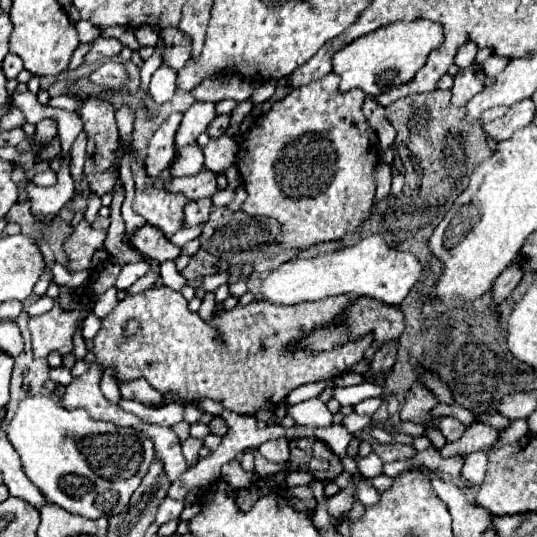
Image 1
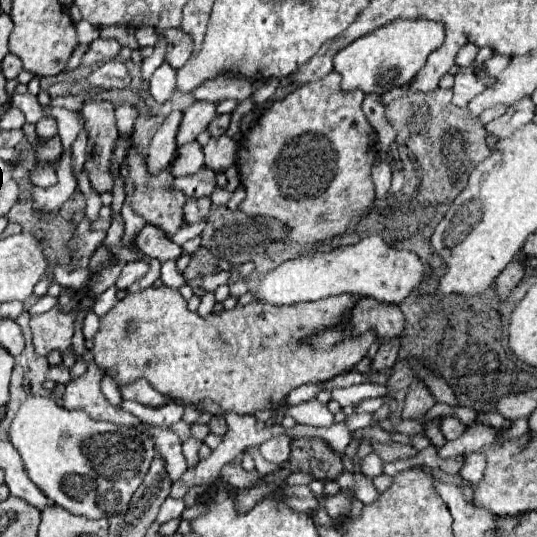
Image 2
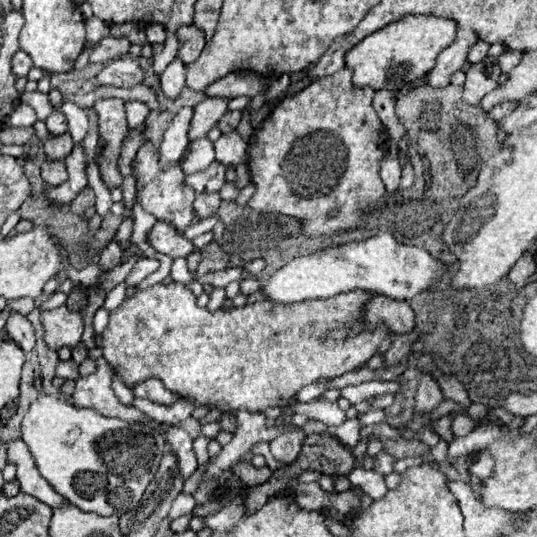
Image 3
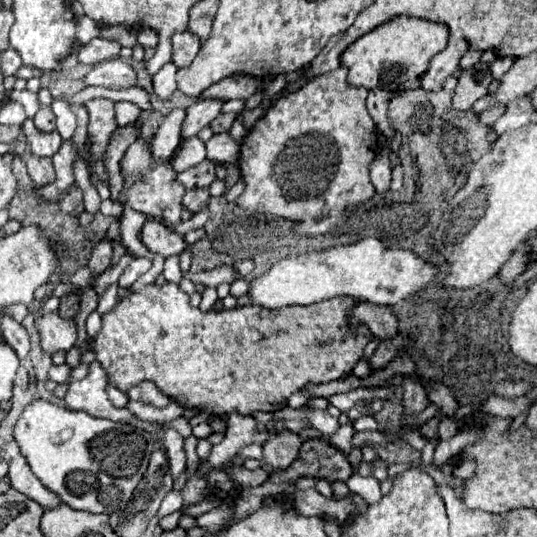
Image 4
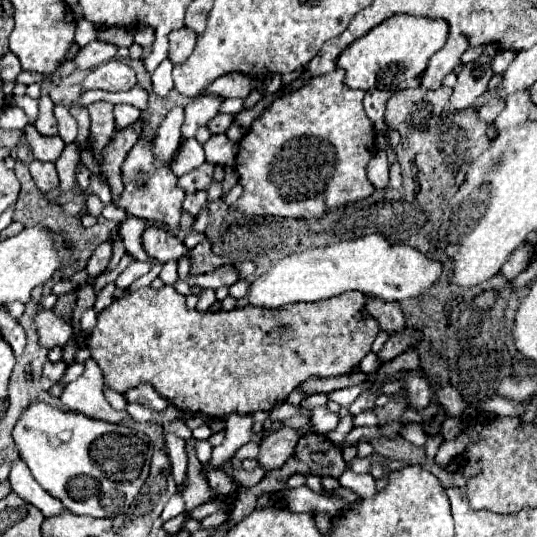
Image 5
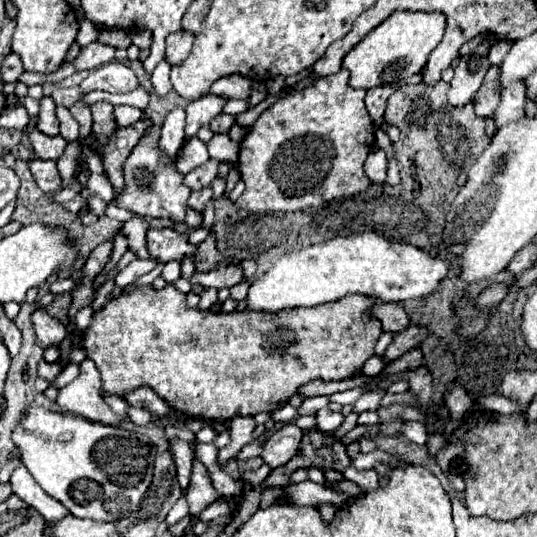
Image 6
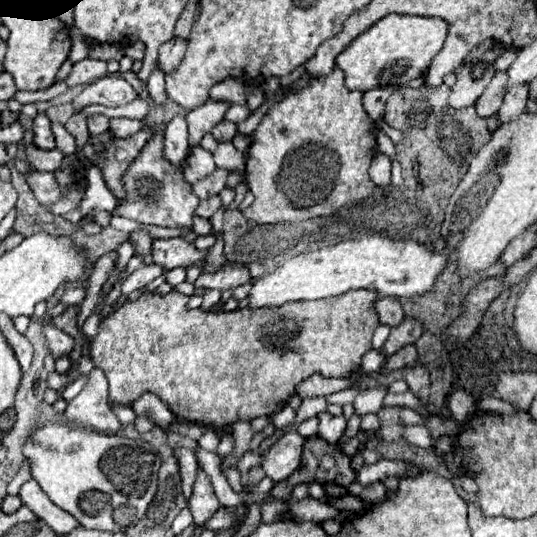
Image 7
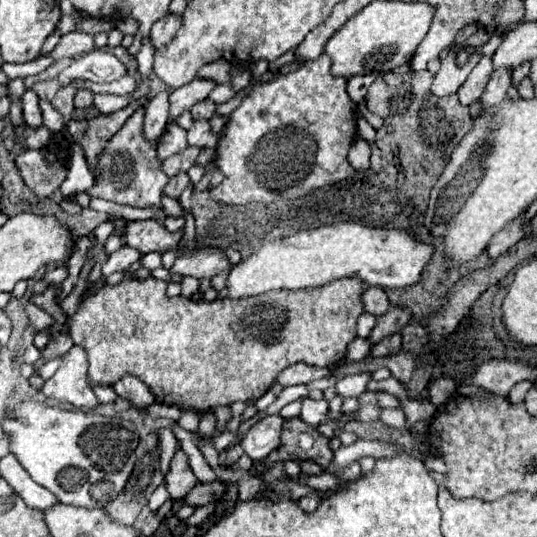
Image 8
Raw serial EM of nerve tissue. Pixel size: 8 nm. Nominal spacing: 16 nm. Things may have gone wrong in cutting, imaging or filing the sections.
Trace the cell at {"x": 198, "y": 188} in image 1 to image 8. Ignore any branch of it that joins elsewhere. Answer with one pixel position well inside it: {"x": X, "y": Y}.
{"x": 183, "y": 161}

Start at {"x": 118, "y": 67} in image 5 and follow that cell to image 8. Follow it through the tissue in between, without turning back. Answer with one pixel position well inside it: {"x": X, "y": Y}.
{"x": 100, "y": 67}

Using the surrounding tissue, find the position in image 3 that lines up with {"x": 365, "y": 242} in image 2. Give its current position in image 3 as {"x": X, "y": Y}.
{"x": 375, "y": 239}

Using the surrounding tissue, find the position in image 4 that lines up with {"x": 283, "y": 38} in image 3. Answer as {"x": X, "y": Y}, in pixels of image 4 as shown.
{"x": 279, "y": 40}

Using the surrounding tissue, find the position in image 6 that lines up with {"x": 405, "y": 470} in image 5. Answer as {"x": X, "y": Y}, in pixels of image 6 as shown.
{"x": 407, "y": 469}

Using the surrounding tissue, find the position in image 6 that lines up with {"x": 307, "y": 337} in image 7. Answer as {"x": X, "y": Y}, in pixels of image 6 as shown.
{"x": 307, "y": 345}

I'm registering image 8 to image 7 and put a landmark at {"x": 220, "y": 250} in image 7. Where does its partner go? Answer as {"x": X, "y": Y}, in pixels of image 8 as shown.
{"x": 191, "y": 234}

